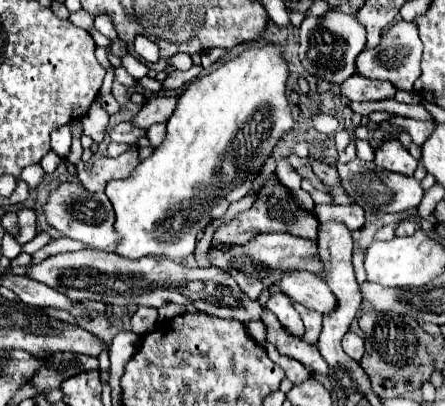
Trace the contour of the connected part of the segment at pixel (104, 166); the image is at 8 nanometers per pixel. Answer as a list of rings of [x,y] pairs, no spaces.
[[[126,151],[120,157],[100,157],[90,169],[77,172],[75,166],[66,163],[69,172],[74,175],[88,191],[104,191],[110,179],[130,177],[132,169],[138,165],[138,153]]]

